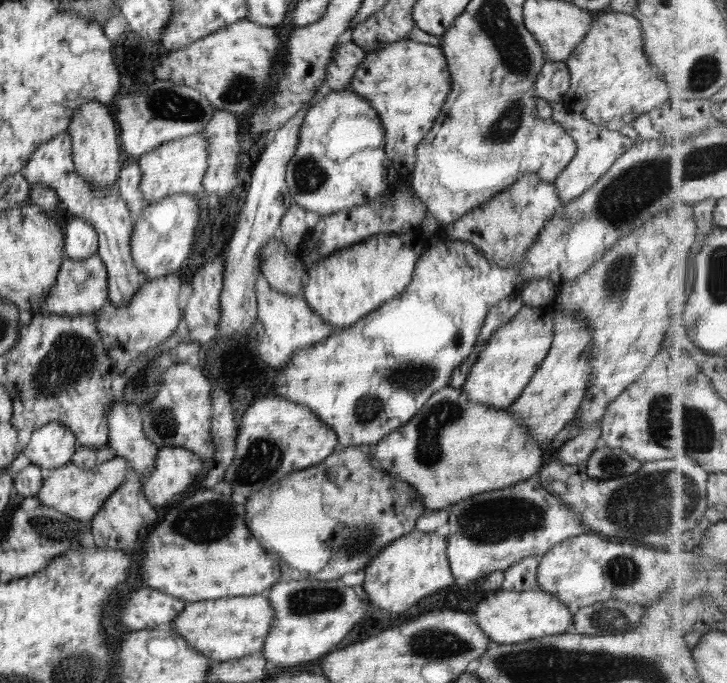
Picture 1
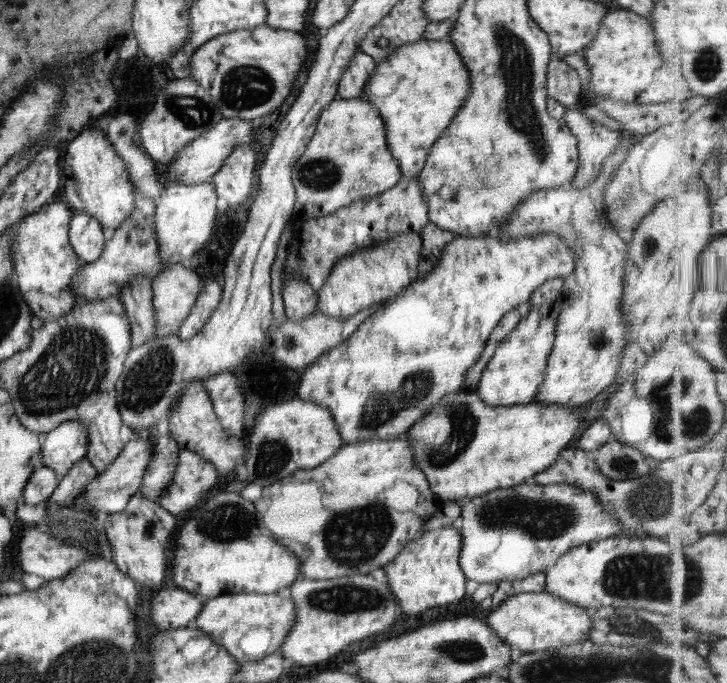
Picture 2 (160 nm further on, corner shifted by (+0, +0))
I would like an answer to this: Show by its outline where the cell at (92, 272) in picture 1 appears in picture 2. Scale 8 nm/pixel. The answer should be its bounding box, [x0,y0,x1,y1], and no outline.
[70,188,167,303]

